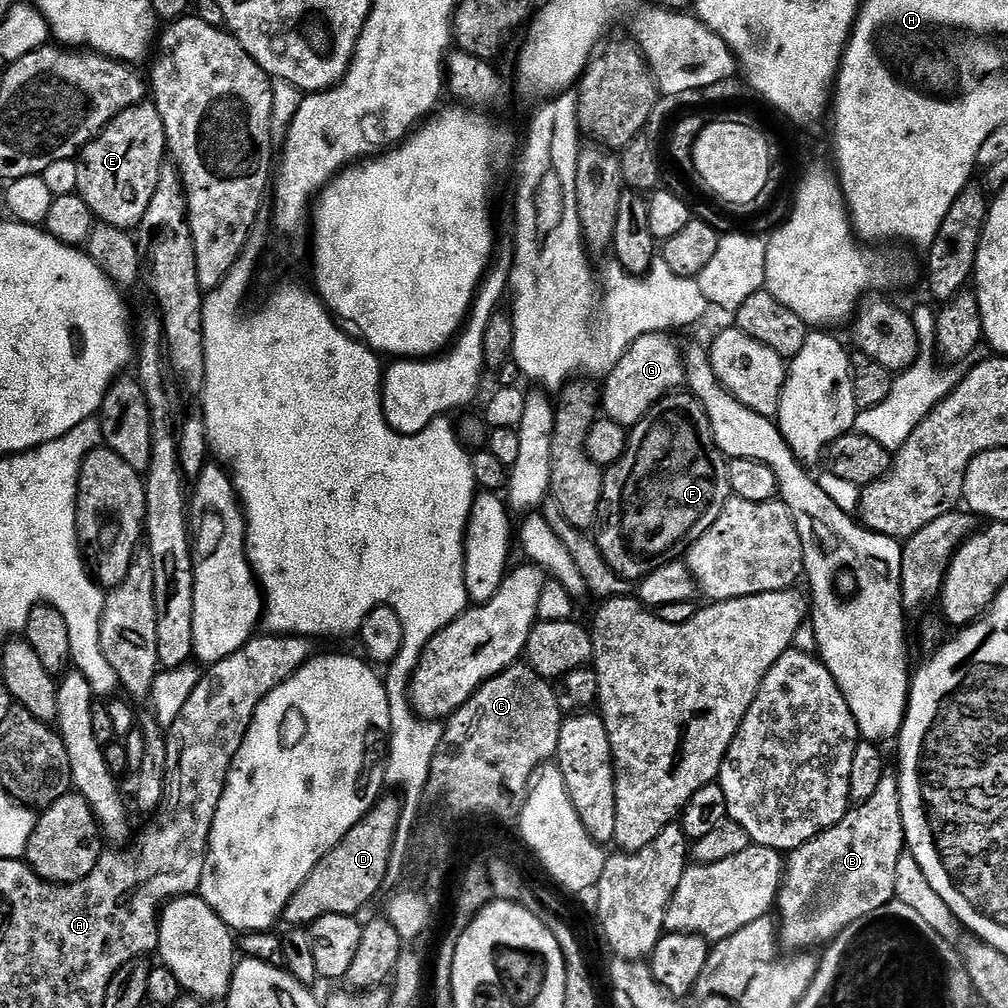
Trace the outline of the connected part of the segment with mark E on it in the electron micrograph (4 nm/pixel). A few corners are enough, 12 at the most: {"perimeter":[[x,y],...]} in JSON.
{"perimeter":[[155,103],[117,114],[78,154],[97,221],[139,225],[168,139]]}

